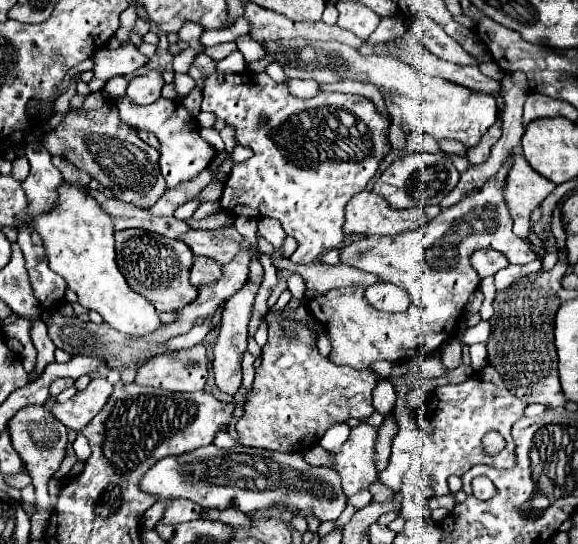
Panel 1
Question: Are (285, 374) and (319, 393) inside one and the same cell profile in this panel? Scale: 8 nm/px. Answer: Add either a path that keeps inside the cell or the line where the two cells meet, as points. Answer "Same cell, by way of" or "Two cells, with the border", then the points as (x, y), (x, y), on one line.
Same cell, by way of (308, 377)

